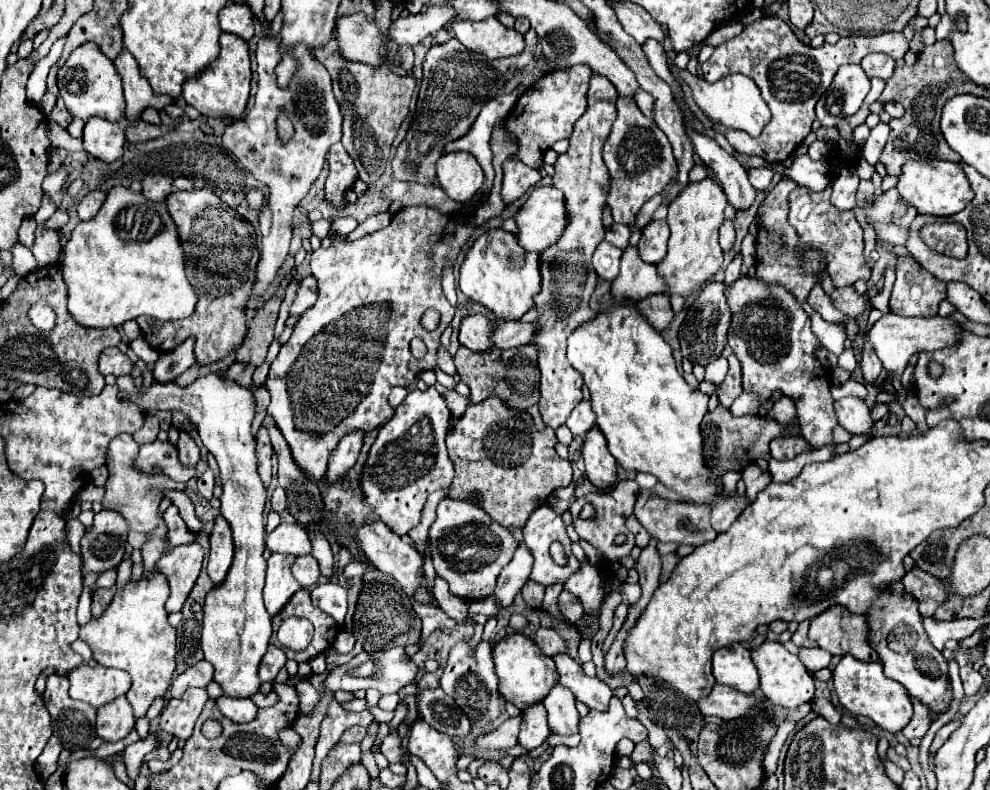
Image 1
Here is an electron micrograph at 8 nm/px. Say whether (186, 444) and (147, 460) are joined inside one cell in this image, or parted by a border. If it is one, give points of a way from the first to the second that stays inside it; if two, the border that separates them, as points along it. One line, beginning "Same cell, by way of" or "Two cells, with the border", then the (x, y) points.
Two cells, with the border (176, 444), (176, 447), (178, 448), (180, 461), (183, 463), (187, 463), (191, 466), (195, 466)

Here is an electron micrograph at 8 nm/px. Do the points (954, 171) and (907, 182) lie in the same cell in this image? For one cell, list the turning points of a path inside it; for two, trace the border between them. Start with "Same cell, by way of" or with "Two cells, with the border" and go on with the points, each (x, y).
Same cell, by way of (942, 171)

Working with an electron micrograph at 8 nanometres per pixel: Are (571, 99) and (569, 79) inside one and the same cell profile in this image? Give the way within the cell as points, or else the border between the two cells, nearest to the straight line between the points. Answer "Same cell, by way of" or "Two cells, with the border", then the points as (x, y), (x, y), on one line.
Same cell, by way of (568, 90)

